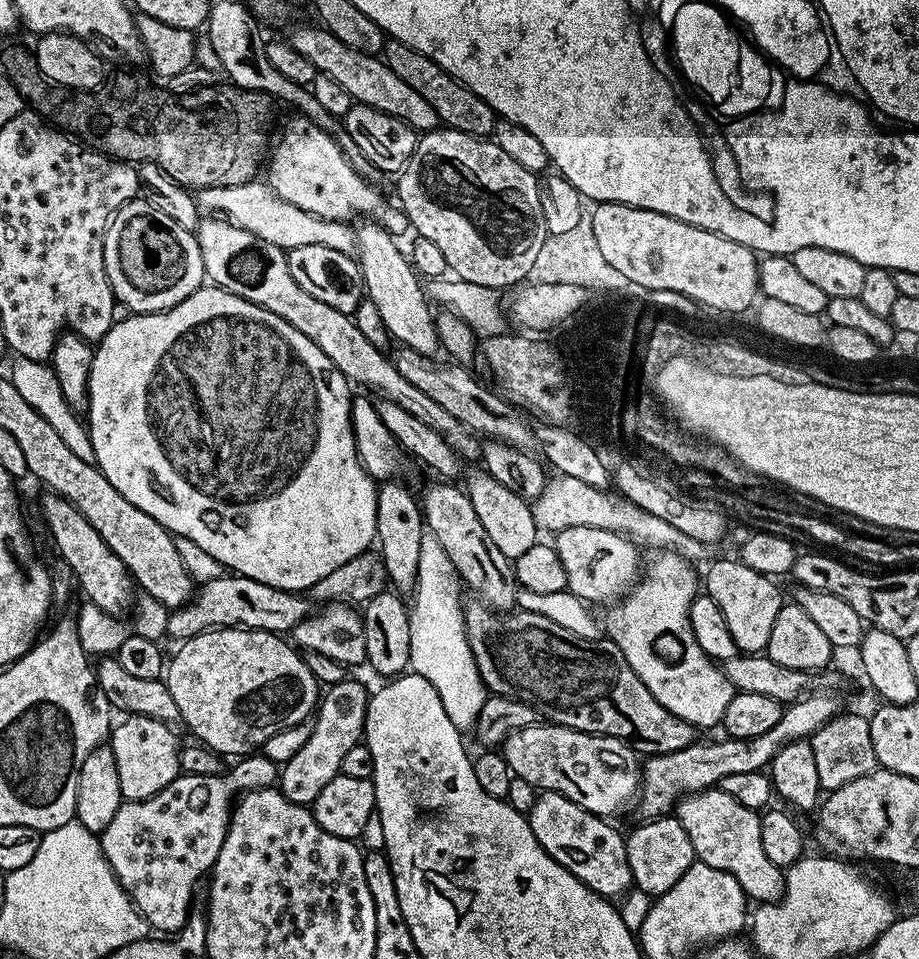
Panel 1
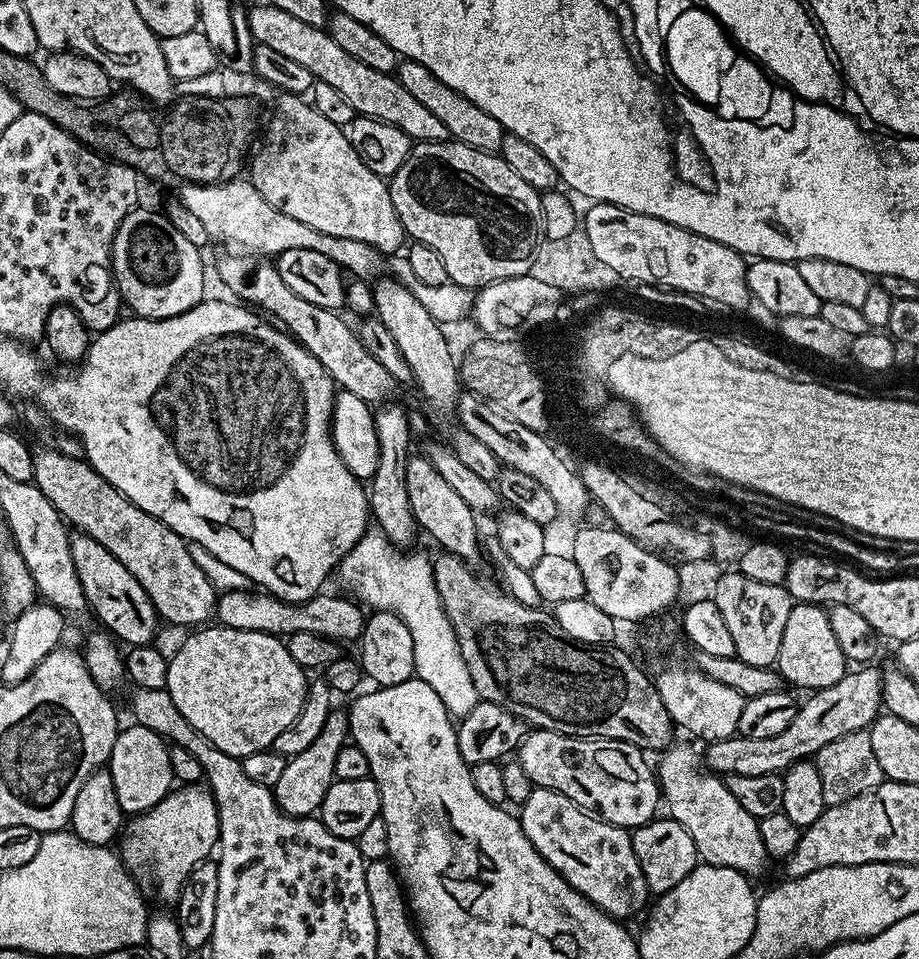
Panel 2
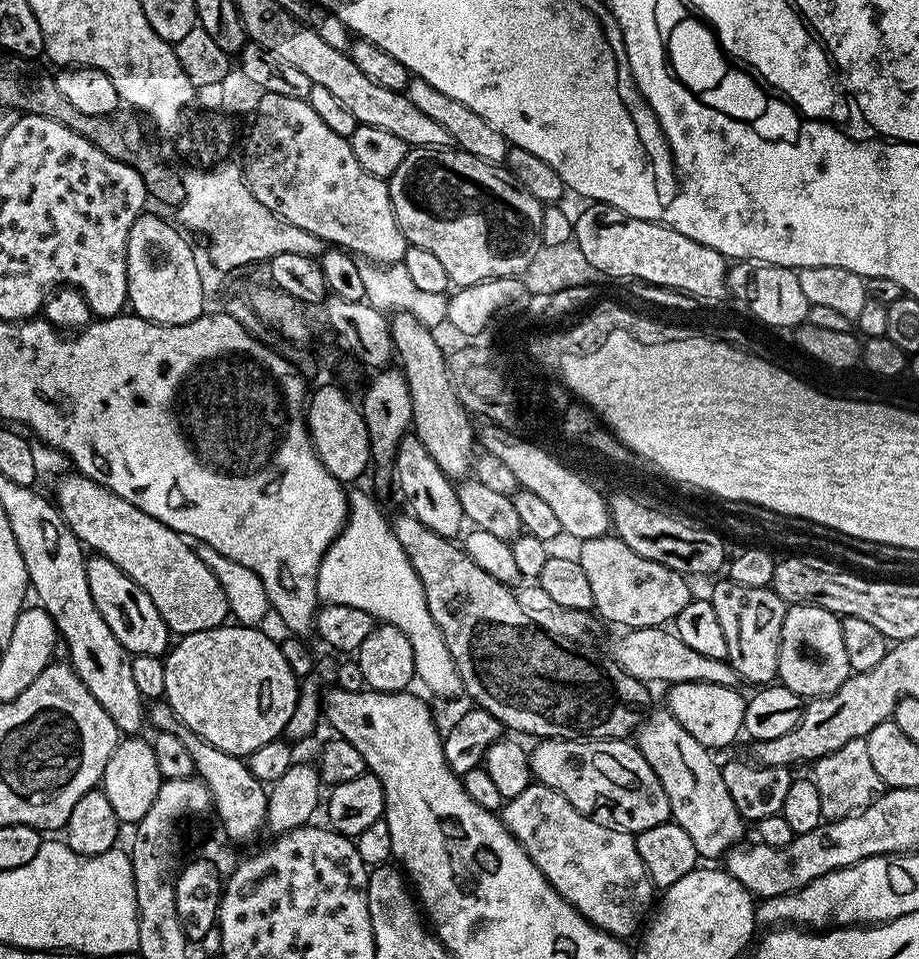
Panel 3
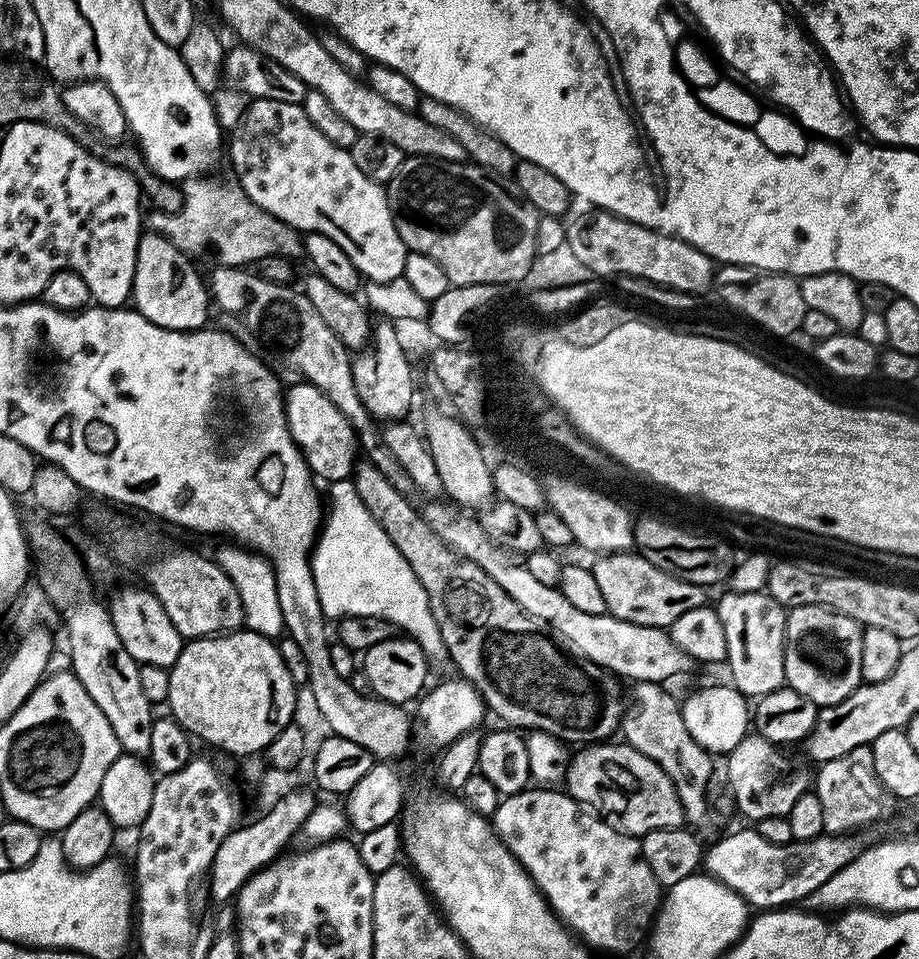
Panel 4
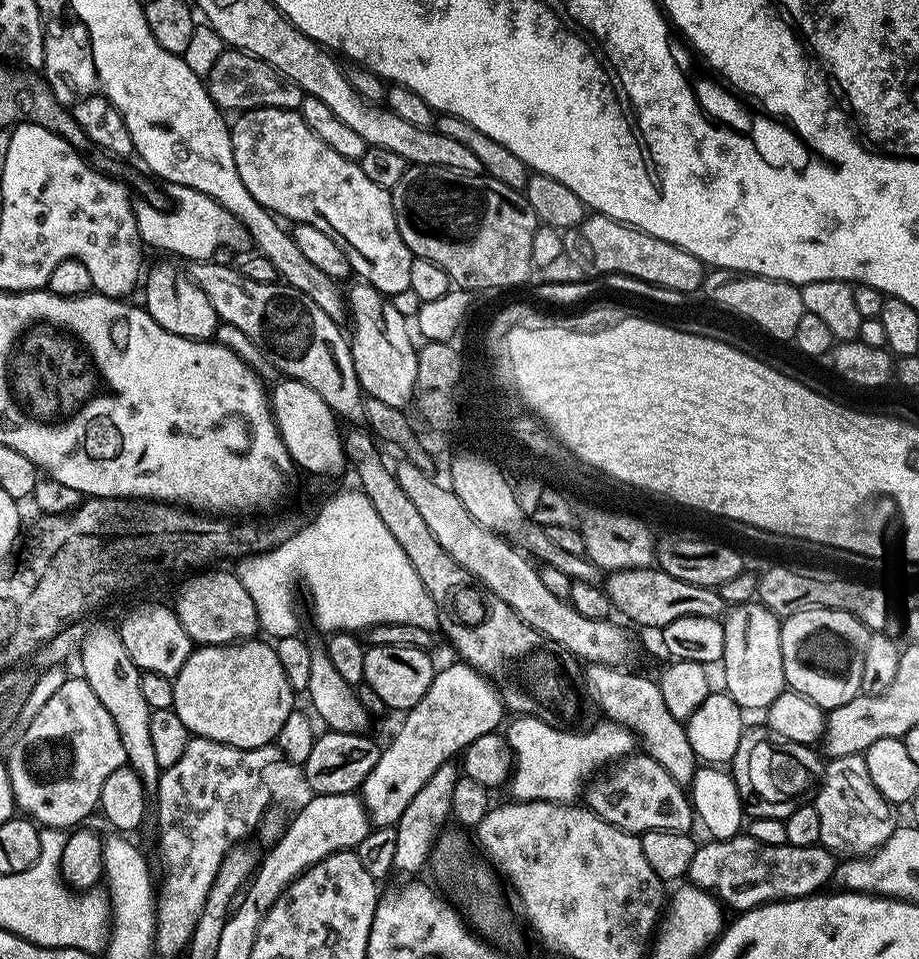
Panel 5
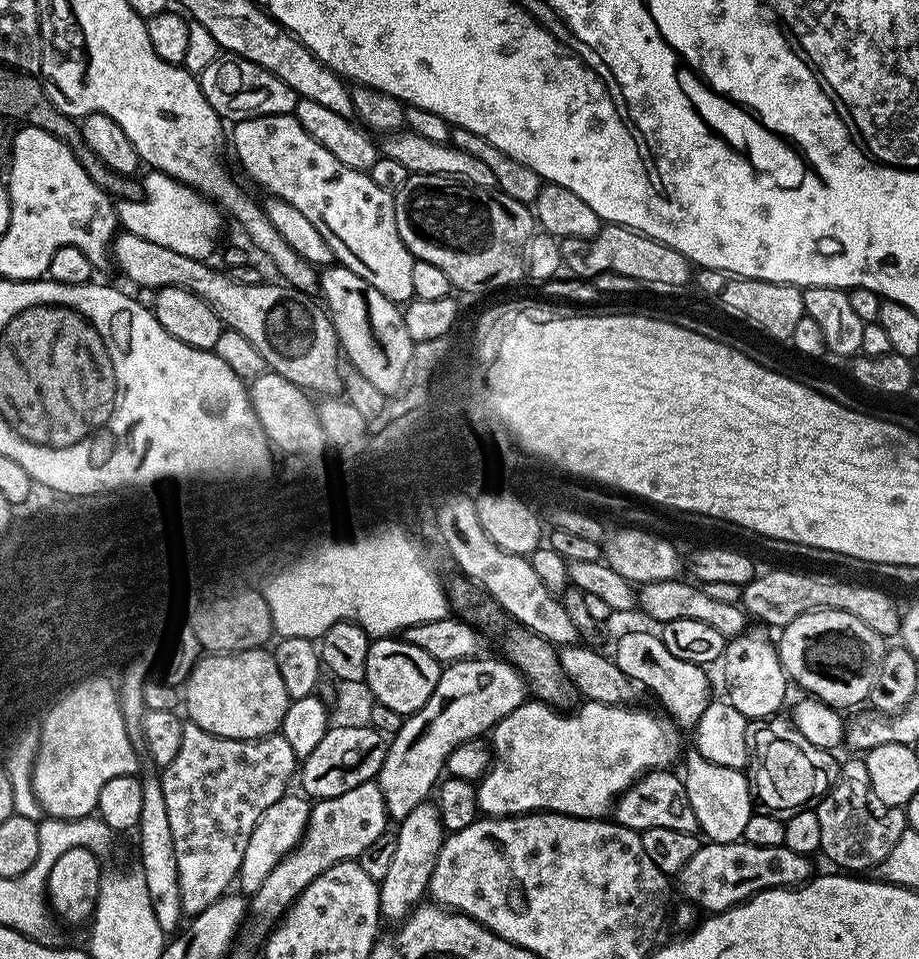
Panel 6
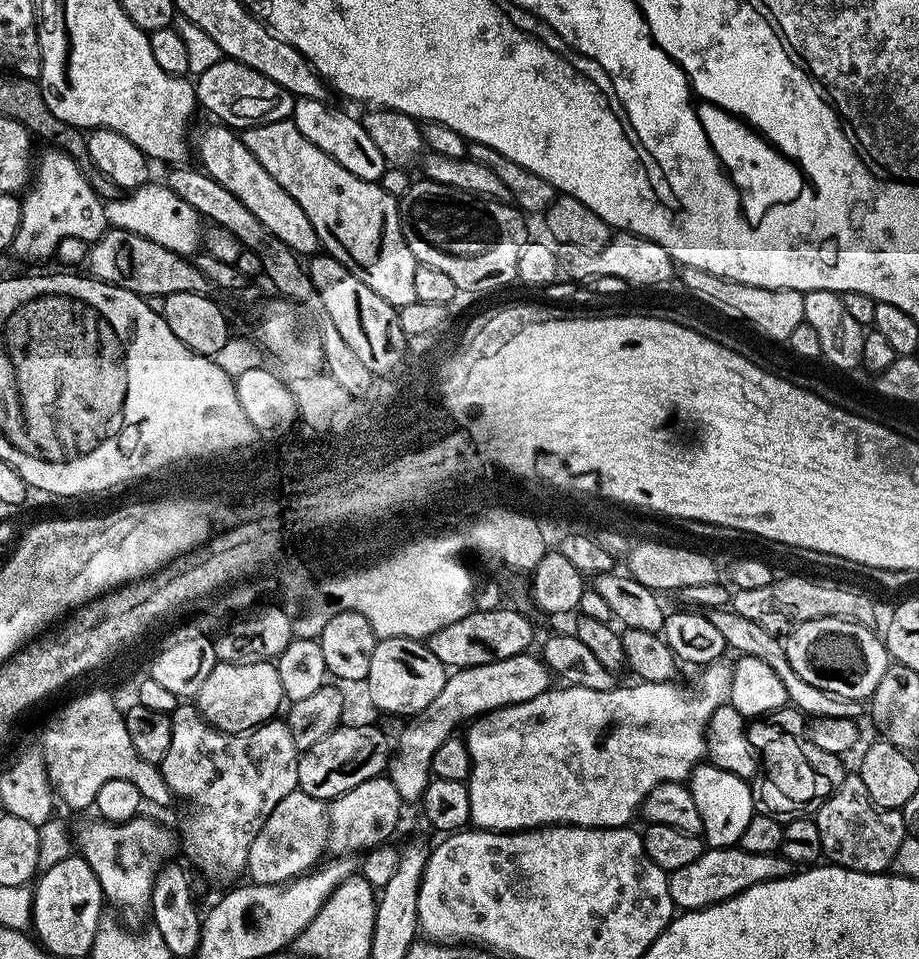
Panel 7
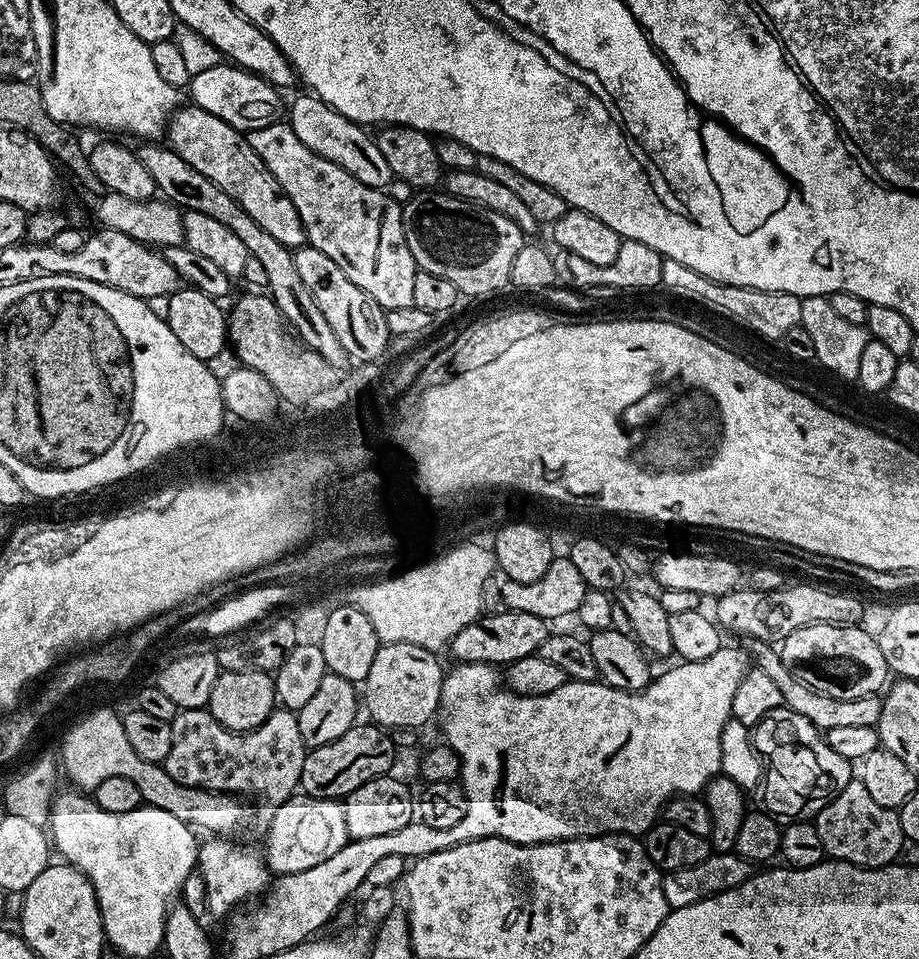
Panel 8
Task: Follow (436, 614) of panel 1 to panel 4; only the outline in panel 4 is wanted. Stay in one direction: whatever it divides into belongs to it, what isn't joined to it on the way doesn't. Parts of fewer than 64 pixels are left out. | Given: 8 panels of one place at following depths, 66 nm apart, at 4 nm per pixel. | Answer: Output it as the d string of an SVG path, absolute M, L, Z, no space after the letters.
M351 479L333 480L330 488L332 509L329 512L327 509L310 556L314 586L325 617L386 618L394 622L401 633L416 640L425 656L443 657L442 634L438 630L438 622L434 622L426 590L422 590L422 582L418 582L406 558L398 554L398 546L390 542L386 530L382 530L374 514L370 514Z

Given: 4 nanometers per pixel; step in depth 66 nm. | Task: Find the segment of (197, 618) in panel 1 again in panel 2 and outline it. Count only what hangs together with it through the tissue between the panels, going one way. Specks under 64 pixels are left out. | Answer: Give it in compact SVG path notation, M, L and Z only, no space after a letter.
M256 590L253 596L248 595L244 592L220 592L216 602L215 619L220 619L217 621L225 628L269 632L272 636L281 638L287 638L299 632L312 632L316 636L333 642L341 642L340 640L356 642L364 633L365 609L347 595L344 597L317 594L304 604L291 604L263 590Z

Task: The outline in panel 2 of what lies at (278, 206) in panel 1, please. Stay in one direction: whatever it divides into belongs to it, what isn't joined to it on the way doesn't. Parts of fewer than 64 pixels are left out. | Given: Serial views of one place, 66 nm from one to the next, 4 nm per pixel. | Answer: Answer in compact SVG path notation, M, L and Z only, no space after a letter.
M237 178L223 184L190 184L185 183L178 196L179 203L195 214L206 226L209 237L213 241L223 236L248 236L248 244L256 254L279 254L286 250L318 250L318 254L326 254L326 258L334 258L334 262L345 273L353 277L375 281L381 275L381 253L366 242L354 242L354 238L336 238L330 234L322 234L306 222L298 222L298 218L290 218L290 214L282 214L282 210L274 210L262 194L247 179Z

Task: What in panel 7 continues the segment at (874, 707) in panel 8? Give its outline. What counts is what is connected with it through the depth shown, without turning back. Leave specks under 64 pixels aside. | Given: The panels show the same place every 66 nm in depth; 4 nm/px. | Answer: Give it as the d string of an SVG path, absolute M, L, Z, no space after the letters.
M731 610L713 611L710 617L714 627L718 629L718 634L722 634L725 645L731 651L733 648L733 653L741 656L762 658L762 662L766 662L766 666L770 666L770 670L774 670L774 674L778 674L778 682L782 682L782 686L786 686L788 704L795 708L796 711L803 712L805 717L850 718L851 720L856 720L860 718L863 712L865 715L865 701L842 698L838 694L830 694L826 690L818 690L818 686L810 686L810 682L806 682L806 678L801 678L794 670L794 666L790 666L790 662L784 653L781 637L777 633L762 630L762 626L758 626L758 622L749 622L748 619L742 618L740 614Z

